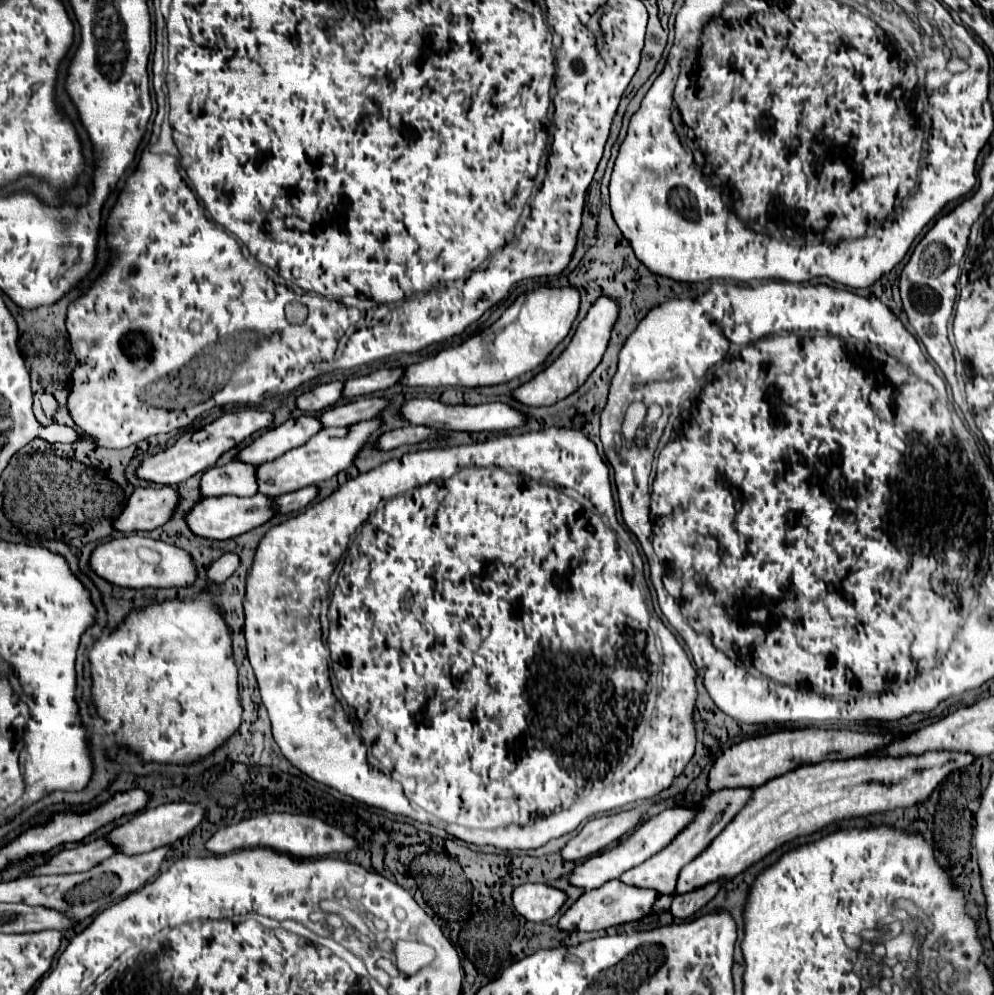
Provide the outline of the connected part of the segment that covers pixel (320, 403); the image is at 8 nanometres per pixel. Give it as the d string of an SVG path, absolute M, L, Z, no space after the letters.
M328 382L320 384L310 392L304 392L296 398L296 408L304 412L324 412L326 408L334 406L340 400L340 386L342 382Z

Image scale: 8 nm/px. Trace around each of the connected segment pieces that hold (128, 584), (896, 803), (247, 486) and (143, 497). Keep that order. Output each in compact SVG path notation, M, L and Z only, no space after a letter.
M122 536L112 538L100 546L96 546L90 554L90 568L102 580L122 586L122 588L180 588L188 586L196 578L196 568L184 550L170 546L160 540L144 538L144 536Z
M928 752L920 758L850 758L802 766L780 778L772 778L768 784L756 788L748 804L734 816L726 830L722 830L700 856L680 870L676 890L672 894L662 894L654 902L652 914L668 912L676 894L694 892L710 882L732 880L782 844L812 834L830 822L842 822L846 818L892 808L908 808L922 802L952 770L968 766L974 760L976 758L968 754L956 752Z
M228 462L226 466L208 468L200 480L200 496L252 496L256 494L256 466L244 462Z
M170 486L138 488L130 494L122 514L112 520L112 528L124 534L154 530L170 520L176 500L178 494Z

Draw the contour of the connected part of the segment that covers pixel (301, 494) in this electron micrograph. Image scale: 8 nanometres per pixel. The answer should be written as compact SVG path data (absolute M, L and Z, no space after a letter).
M306 486L306 488L300 488L296 492L290 492L286 496L274 498L276 506L278 506L278 516L284 516L284 514L290 514L290 512L306 508L316 498L316 492L318 492L316 486Z

